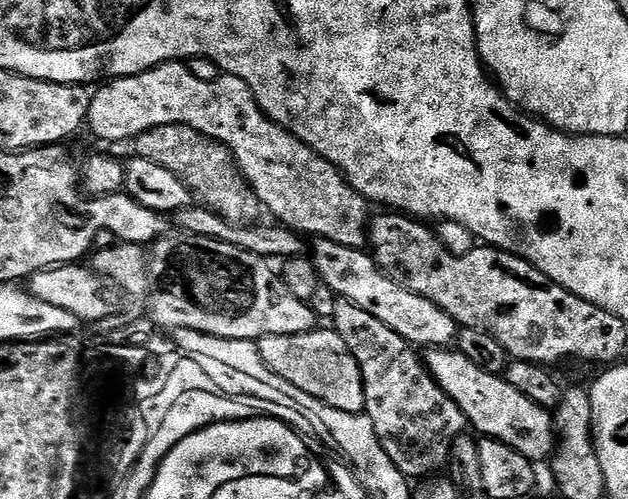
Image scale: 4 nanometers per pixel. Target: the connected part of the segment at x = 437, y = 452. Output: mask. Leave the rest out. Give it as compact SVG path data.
M338 299L333 311L333 330L348 345L352 357L356 357L356 365L360 365L366 402L364 413L372 421L384 453L392 457L392 465L411 481L437 476L449 464L455 440L467 430L463 411L434 380L419 348L400 337L396 329L388 329L384 321L347 299Z

